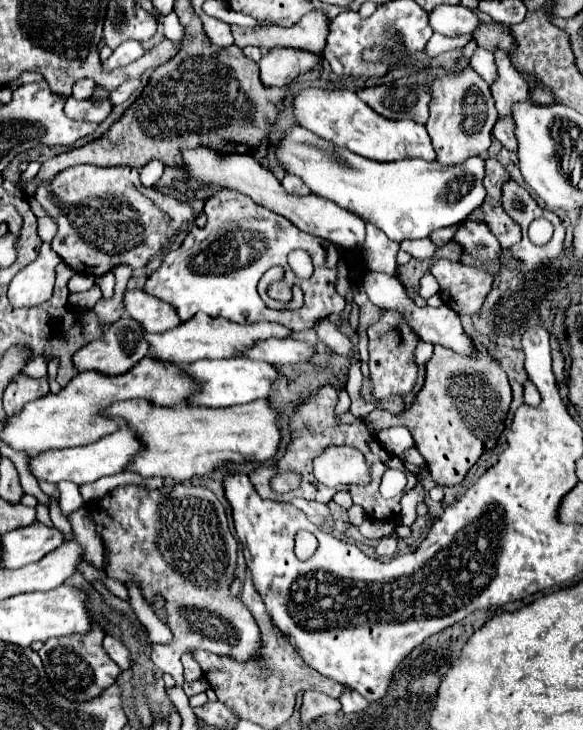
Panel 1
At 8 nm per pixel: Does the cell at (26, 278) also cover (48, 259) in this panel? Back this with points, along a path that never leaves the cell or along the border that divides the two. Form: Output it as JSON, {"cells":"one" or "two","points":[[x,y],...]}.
{"cells":"one","points":[[36,266]]}

